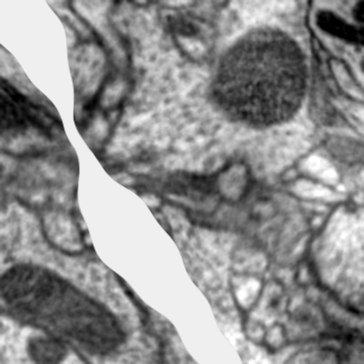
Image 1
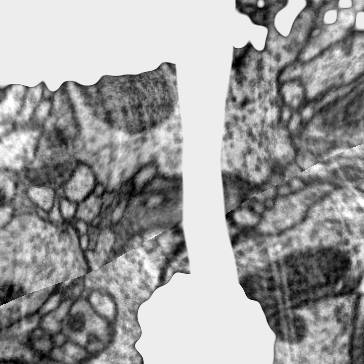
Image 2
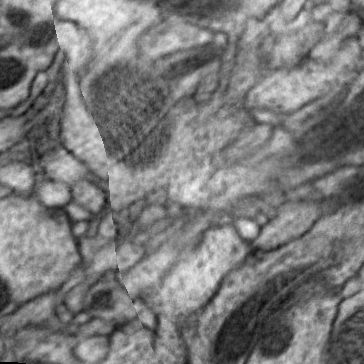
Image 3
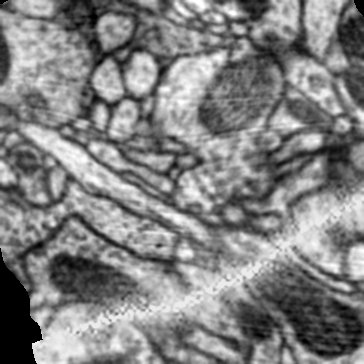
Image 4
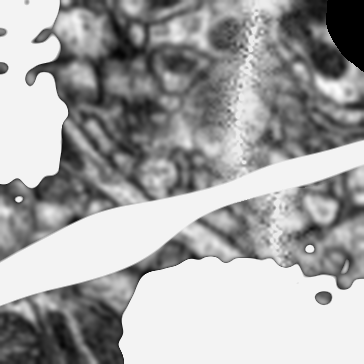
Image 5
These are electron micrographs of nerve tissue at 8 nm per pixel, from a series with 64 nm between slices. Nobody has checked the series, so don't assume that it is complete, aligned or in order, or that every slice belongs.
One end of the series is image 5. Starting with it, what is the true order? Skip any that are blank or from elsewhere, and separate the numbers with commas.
5, 4, 3, 2, 1

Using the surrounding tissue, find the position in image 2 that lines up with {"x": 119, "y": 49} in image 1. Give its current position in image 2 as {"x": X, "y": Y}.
{"x": 311, "y": 53}

